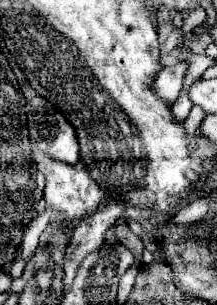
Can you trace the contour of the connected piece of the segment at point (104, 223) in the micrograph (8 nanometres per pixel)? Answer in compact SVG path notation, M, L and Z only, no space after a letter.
M111 200L101 210L77 222L71 242L67 246L67 252L65 252L65 286L67 288L71 286L81 260L89 252L95 252L103 246L105 232L117 222L117 218L123 216L123 212L125 212L125 204Z

